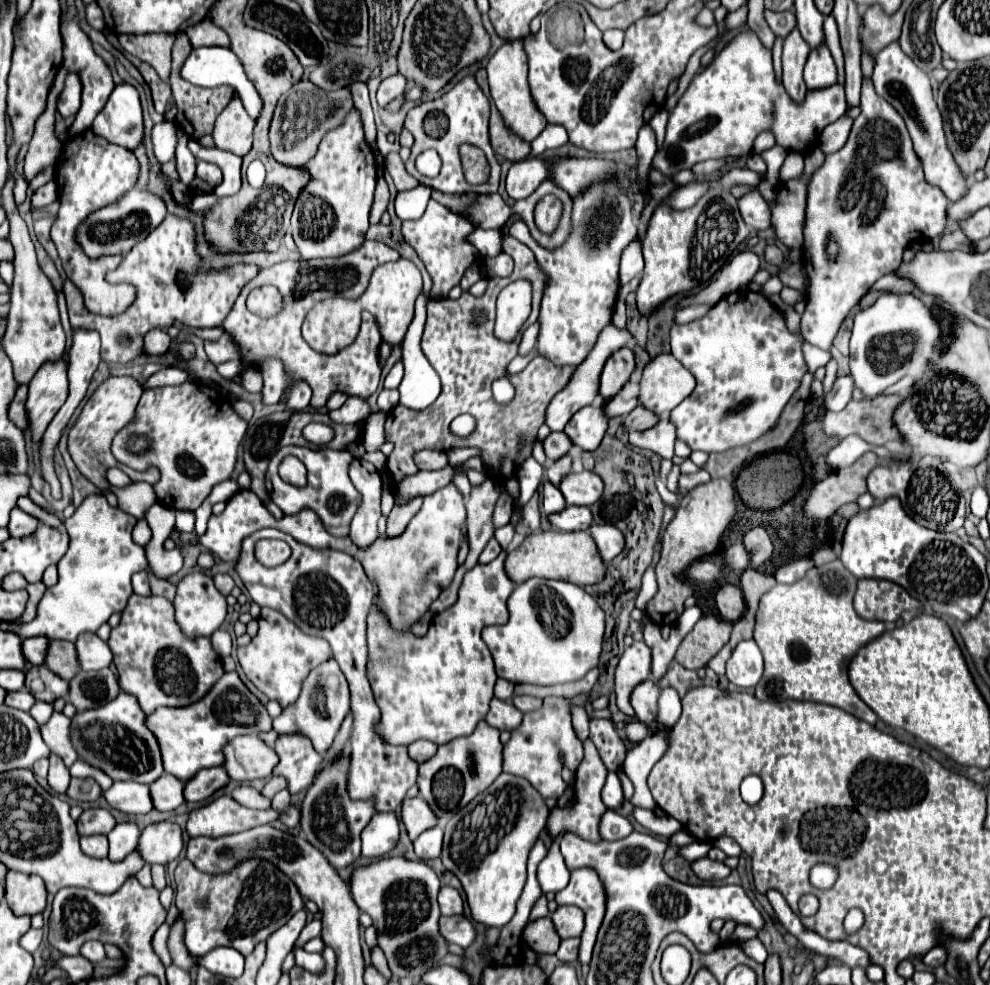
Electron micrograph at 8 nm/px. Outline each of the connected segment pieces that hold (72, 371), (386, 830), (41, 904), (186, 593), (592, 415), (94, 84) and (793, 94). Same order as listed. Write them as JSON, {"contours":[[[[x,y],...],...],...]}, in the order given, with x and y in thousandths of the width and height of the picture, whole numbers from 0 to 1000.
{"contours":[[[[75,333],[73,335],[73,351],[69,353],[69,386],[71,386],[71,402],[67,406],[67,410],[59,416],[59,420],[55,422],[55,426],[51,428],[51,432],[46,435],[44,439],[44,445],[42,445],[42,481],[44,485],[51,489],[53,493],[53,502],[57,506],[63,506],[63,497],[61,497],[61,489],[55,481],[55,473],[53,473],[53,461],[55,461],[55,455],[61,447],[61,439],[63,435],[69,430],[71,422],[75,420],[77,412],[83,408],[83,404],[87,402],[87,396],[89,396],[89,390],[93,386],[93,380],[97,378],[101,370],[101,339],[97,335],[85,335],[85,333]]],[[[384,824],[366,845],[366,869],[386,871],[404,851],[404,835],[400,824]]],[[[8,885],[6,889],[6,916],[14,928],[42,928],[46,922],[46,897],[38,889]]],[[[194,581],[180,593],[180,601],[176,607],[176,619],[178,619],[178,631],[182,640],[194,650],[198,650],[204,646],[214,646],[224,636],[228,627],[228,609],[216,597],[214,585],[208,585],[204,581]]],[[[604,402],[600,410],[584,416],[570,435],[570,439],[576,443],[576,447],[582,453],[586,453],[588,457],[602,457],[606,453],[608,445],[612,443],[616,424],[612,422],[610,410],[612,410],[612,406]]],[[[63,20],[63,39],[65,39],[65,67],[71,69],[71,71],[79,71],[81,73],[81,81],[83,81],[83,108],[81,108],[81,112],[77,116],[77,122],[71,128],[71,136],[75,138],[75,136],[85,134],[87,130],[91,130],[91,126],[97,120],[97,116],[109,104],[109,99],[111,99],[111,95],[115,91],[115,83],[113,83],[113,75],[111,75],[109,67],[93,51],[91,39],[87,37],[87,32],[77,22],[65,22]]],[[[806,30],[798,32],[798,37],[794,37],[792,41],[792,53],[790,53],[790,69],[792,69],[790,83],[796,97],[806,106],[812,104],[816,93],[810,81],[810,71],[812,71],[816,55],[818,55],[818,47],[810,41],[808,32]]]]}

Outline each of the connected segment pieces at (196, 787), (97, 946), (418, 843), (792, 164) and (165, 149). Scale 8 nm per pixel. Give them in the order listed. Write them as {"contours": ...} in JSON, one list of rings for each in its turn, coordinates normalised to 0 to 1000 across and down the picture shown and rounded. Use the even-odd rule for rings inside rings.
{"contours":[[[[220,778],[220,780],[208,780],[208,782],[200,784],[196,788],[196,792],[188,794],[186,808],[188,808],[190,814],[206,814],[218,802],[226,800],[230,794],[232,794],[232,788],[230,788],[230,784],[224,778]]],[[[89,954],[89,956],[85,956],[83,962],[81,962],[81,969],[83,969],[85,973],[89,973],[91,977],[101,977],[101,975],[107,973],[107,971],[105,971],[105,960],[103,960],[103,956],[99,956],[99,954]]],[[[444,839],[426,845],[426,849],[422,849],[418,853],[418,865],[420,865],[420,869],[426,871],[426,873],[442,871],[444,865],[446,865],[446,849],[448,849],[448,843]]],[[[798,154],[788,171],[788,185],[794,185],[798,181],[804,181],[808,179],[810,175],[810,169],[812,169],[812,158],[806,156],[806,154]]],[[[162,124],[154,132],[154,146],[156,146],[156,158],[168,166],[176,160],[178,148],[180,148],[180,136],[176,124]]]]}

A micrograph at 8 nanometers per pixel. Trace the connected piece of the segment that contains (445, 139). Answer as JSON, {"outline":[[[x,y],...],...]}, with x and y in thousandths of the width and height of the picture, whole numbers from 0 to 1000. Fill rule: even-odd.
{"outline":[[[471,77],[469,81],[465,81],[455,93],[451,93],[448,97],[440,99],[440,102],[432,102],[426,104],[424,108],[420,108],[418,112],[412,114],[410,118],[410,132],[416,134],[418,138],[418,148],[416,148],[416,156],[410,164],[410,173],[412,177],[416,177],[418,181],[424,183],[424,187],[428,187],[428,179],[424,179],[424,175],[418,169],[420,158],[426,152],[438,150],[442,156],[448,156],[448,148],[465,148],[469,144],[483,148],[485,152],[489,152],[493,169],[495,169],[495,183],[485,187],[485,189],[475,189],[475,195],[481,197],[493,197],[493,195],[502,195],[505,185],[505,166],[501,162],[501,156],[495,148],[493,142],[493,120],[495,120],[495,104],[493,99],[487,95],[487,91],[483,89],[479,77]]]}

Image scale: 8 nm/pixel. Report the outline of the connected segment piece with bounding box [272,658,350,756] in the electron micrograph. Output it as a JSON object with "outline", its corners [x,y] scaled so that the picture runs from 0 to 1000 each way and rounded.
{"outline":[[[337,668],[325,672],[321,678],[317,678],[311,688],[305,694],[305,705],[297,715],[293,715],[284,726],[277,729],[277,741],[283,745],[307,745],[315,751],[319,763],[329,768],[331,759],[335,757],[345,731],[354,723],[354,701],[352,690],[341,678],[341,672]]]}

